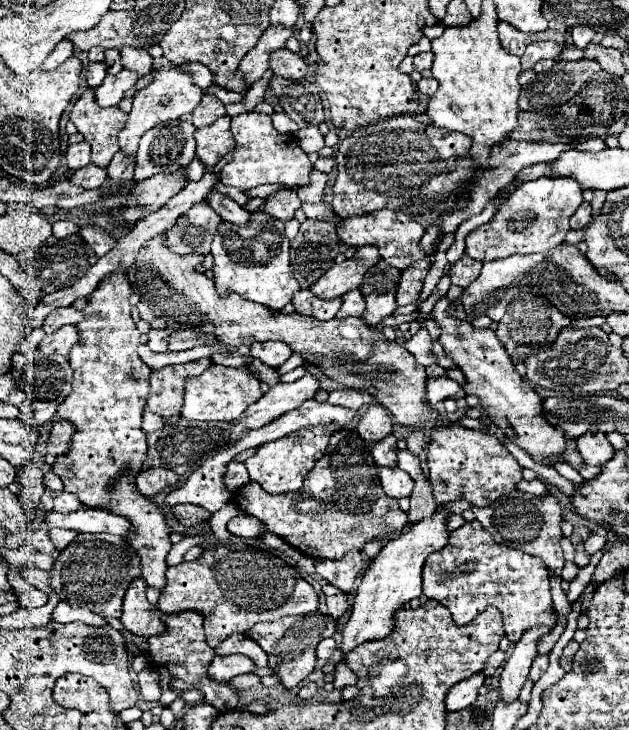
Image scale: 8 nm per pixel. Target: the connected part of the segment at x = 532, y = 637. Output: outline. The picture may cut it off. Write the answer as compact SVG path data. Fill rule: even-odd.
M536 626L524 632L524 636L516 642L512 656L506 660L504 670L500 674L500 690L498 696L504 702L514 702L518 698L520 688L528 678L528 670L532 660L536 658L536 642L542 634L550 632L548 626Z

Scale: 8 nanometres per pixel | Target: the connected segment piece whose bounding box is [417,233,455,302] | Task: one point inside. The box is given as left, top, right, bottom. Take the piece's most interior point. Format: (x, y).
(439, 263)

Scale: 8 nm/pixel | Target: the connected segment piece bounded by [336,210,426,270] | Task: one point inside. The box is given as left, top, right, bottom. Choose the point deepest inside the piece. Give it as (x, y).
(399, 244)

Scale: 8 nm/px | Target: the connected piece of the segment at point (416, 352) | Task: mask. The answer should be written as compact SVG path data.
M420 328L410 340L406 340L404 348L416 358L420 366L430 366L436 362L436 358L432 356L432 338L426 328Z

